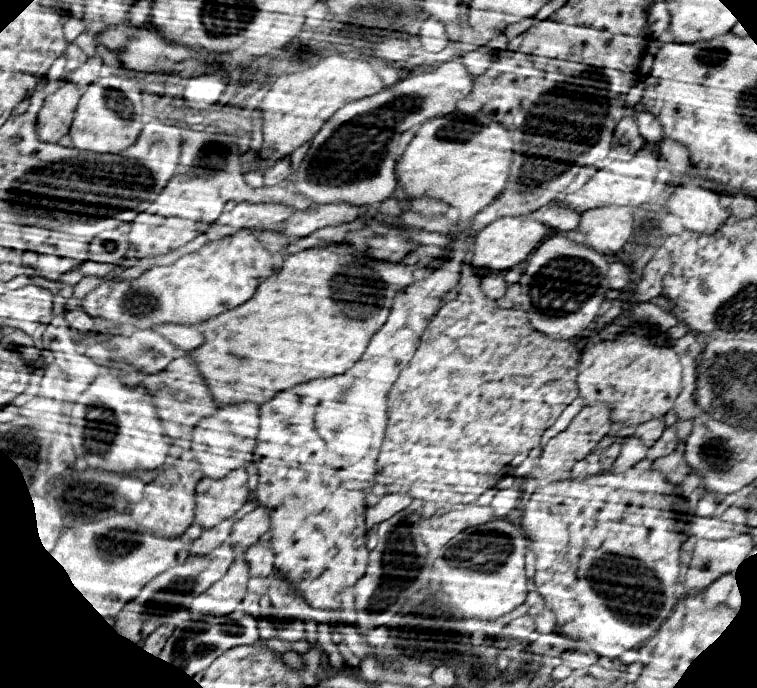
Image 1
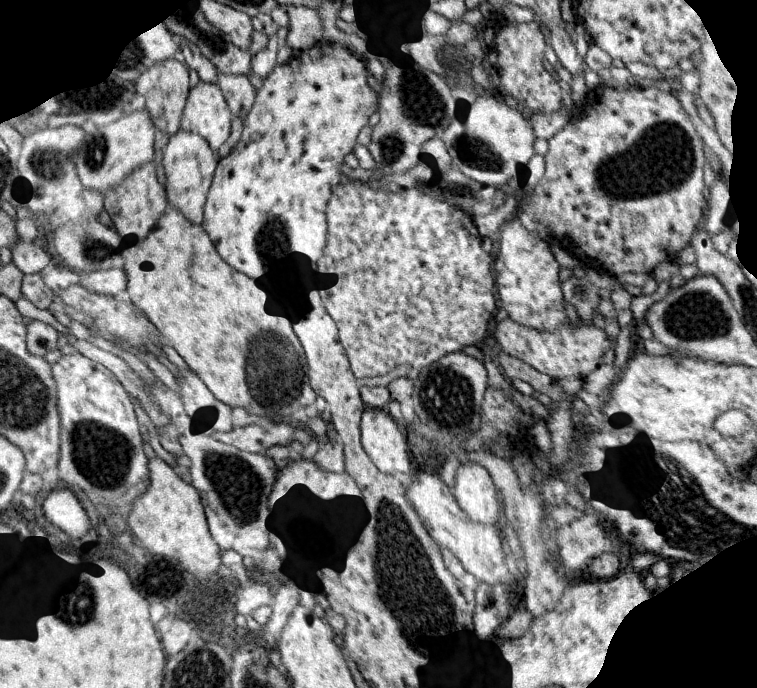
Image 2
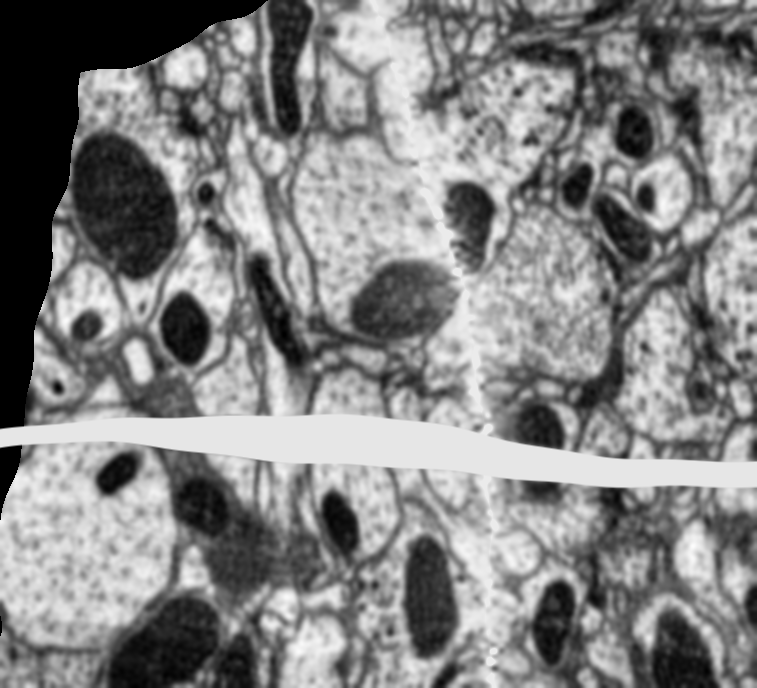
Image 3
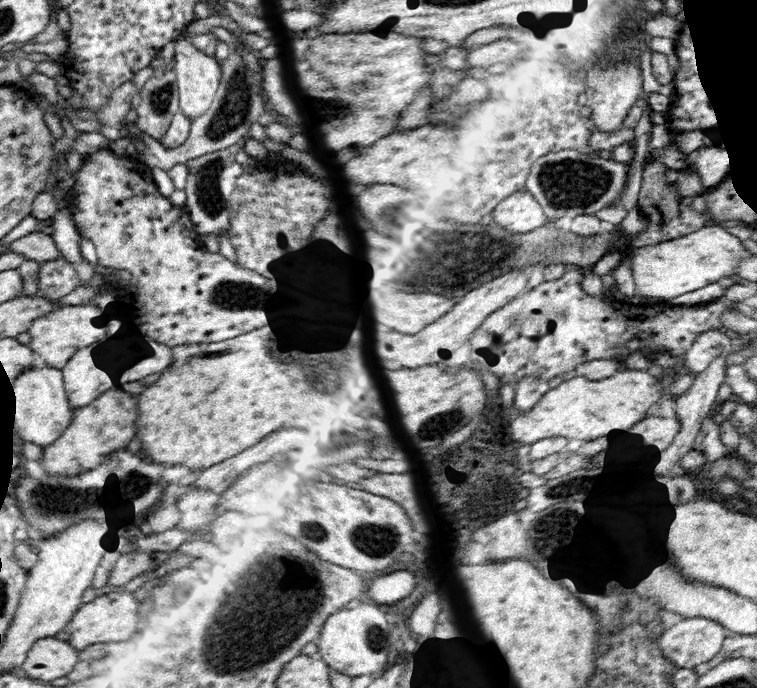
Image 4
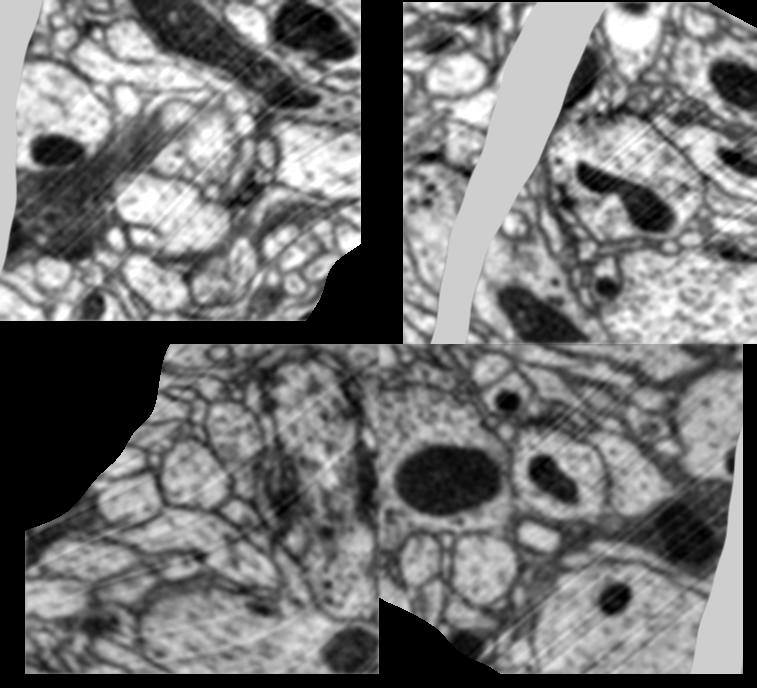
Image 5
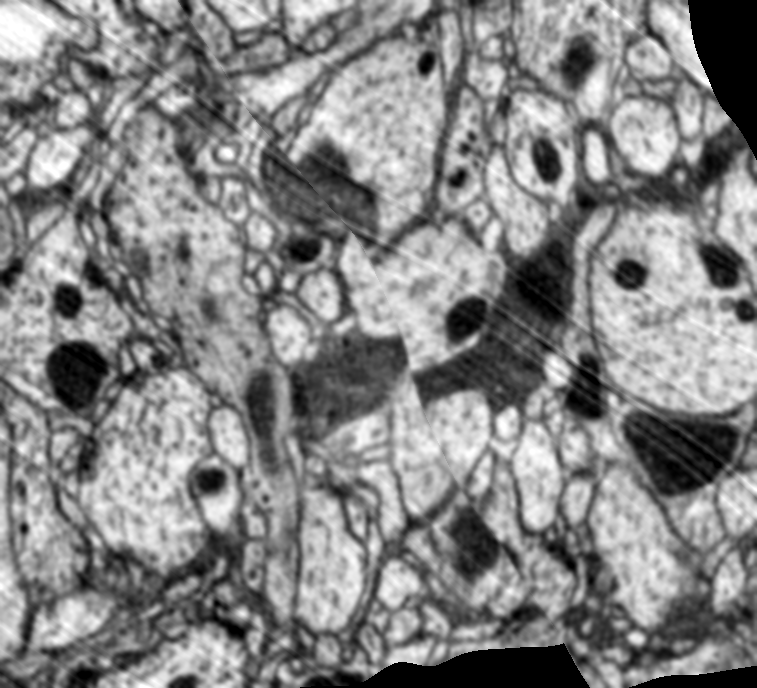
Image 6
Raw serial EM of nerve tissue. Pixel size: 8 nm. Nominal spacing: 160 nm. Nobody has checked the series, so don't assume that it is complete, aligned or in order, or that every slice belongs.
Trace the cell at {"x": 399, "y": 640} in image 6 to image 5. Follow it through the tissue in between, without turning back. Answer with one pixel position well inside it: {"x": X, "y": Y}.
{"x": 296, "y": 256}

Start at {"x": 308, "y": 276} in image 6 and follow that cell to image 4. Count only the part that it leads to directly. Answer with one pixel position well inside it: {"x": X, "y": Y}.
{"x": 433, "y": 344}

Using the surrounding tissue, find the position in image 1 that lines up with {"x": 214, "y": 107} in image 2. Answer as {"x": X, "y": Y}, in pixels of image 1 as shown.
{"x": 225, "y": 515}

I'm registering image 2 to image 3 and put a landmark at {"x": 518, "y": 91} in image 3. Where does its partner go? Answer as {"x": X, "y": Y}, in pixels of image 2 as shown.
{"x": 319, "y": 87}

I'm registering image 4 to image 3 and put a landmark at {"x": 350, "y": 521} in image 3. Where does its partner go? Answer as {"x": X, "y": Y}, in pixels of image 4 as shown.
{"x": 460, "y": 411}

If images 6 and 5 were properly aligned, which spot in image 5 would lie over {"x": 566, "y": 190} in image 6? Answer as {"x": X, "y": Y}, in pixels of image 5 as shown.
{"x": 573, "y": 507}

